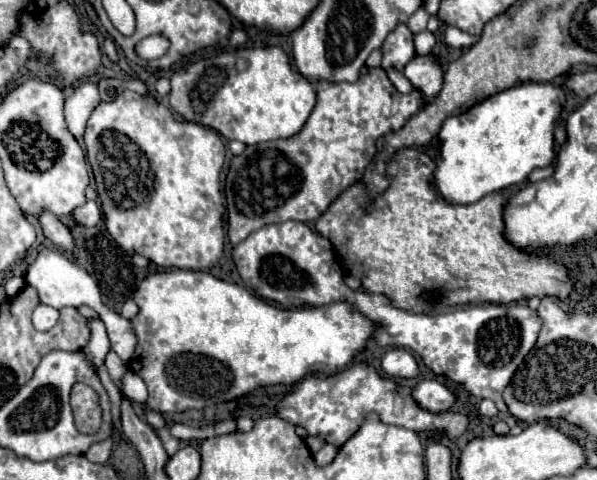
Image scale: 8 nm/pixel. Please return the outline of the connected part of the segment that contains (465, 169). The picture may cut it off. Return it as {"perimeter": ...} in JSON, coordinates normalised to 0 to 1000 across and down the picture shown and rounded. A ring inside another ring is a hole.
{"perimeter":[[[883,171],[812,204],[789,229],[755,242],[735,271],[739,329],[722,388],[752,425],[782,429],[812,404],[839,400],[883,375],[893,350],[926,338],[926,267],[940,242],[946,192],[926,175]]]}

